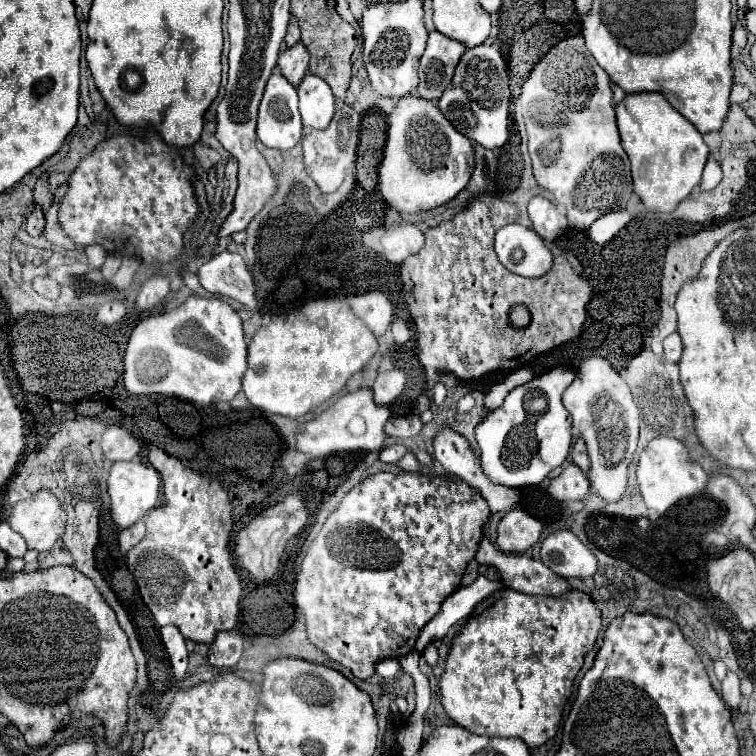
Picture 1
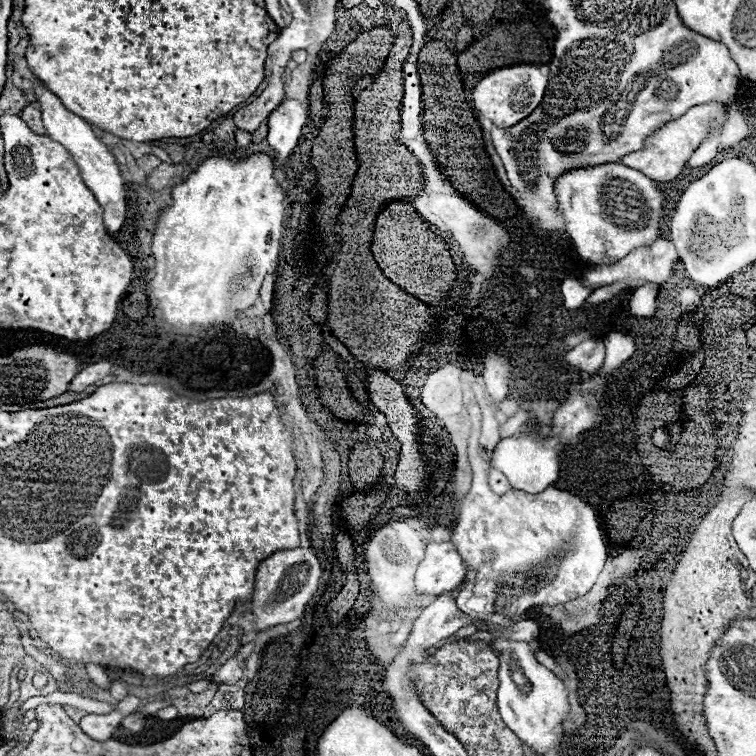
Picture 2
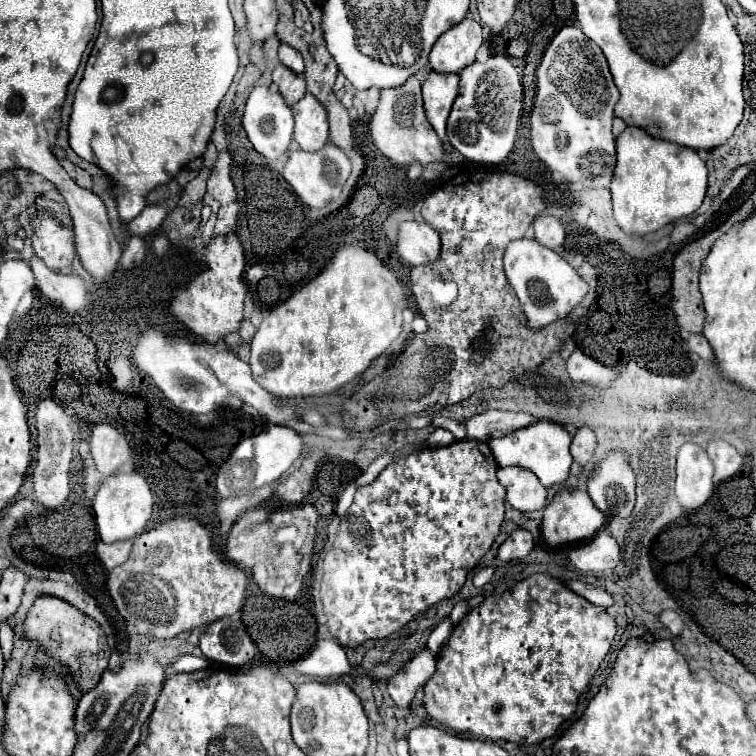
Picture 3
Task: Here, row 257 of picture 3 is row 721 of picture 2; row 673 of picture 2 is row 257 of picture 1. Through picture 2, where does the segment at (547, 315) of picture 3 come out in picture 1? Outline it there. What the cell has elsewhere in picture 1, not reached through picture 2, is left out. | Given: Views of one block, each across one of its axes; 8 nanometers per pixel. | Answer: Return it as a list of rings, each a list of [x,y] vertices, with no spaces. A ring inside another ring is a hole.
[[[516,222],[496,232],[494,250],[510,272],[526,278],[538,278],[552,266],[552,252],[544,246],[542,238]]]

